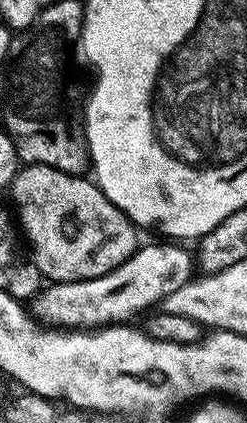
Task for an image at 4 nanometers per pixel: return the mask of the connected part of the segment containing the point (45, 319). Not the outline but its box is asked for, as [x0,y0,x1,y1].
[30,241,194,329]

